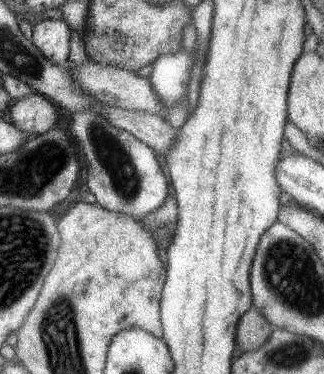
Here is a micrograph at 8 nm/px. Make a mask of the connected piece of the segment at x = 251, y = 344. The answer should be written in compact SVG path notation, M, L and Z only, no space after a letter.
M252 305L240 317L235 342L242 350L258 350L276 328L268 319Z

